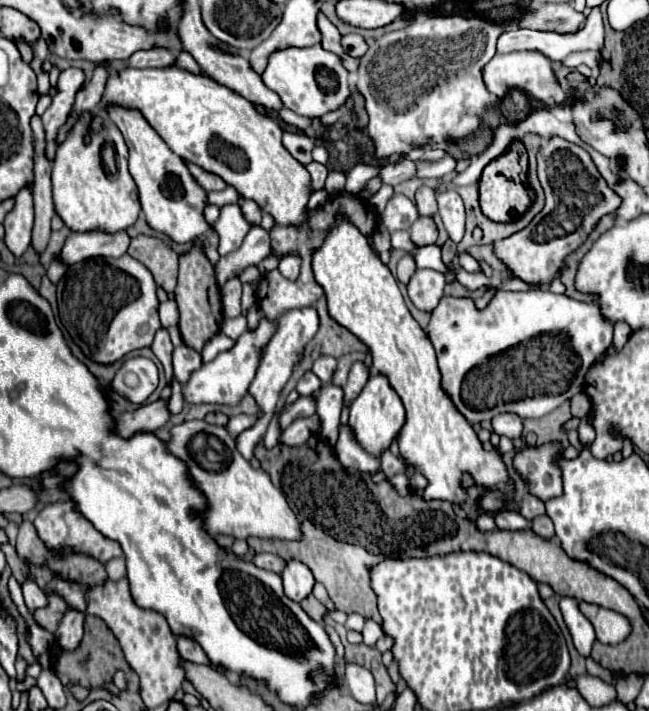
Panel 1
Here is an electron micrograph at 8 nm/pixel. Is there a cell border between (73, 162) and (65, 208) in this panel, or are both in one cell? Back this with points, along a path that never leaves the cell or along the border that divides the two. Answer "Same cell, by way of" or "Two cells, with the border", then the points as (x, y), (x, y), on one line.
Same cell, by way of (67, 210)

